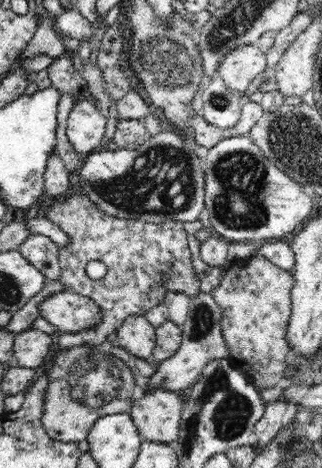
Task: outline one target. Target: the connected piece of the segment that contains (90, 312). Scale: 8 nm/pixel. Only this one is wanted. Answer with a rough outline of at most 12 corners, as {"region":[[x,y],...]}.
{"region":[[67,290],[41,304],[60,333],[100,326],[95,300]]}

